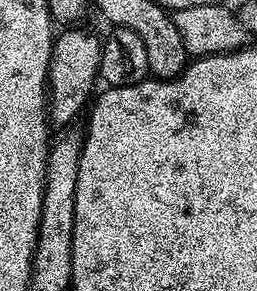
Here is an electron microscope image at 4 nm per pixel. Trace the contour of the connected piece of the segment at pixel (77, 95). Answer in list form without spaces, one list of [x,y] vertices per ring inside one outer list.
[[[65,29],[53,41],[53,52],[49,62],[49,86],[47,88],[47,105],[55,105],[54,128],[65,129],[81,110],[84,112],[94,98],[93,86],[98,86],[101,74],[102,36],[92,35],[89,31]]]

